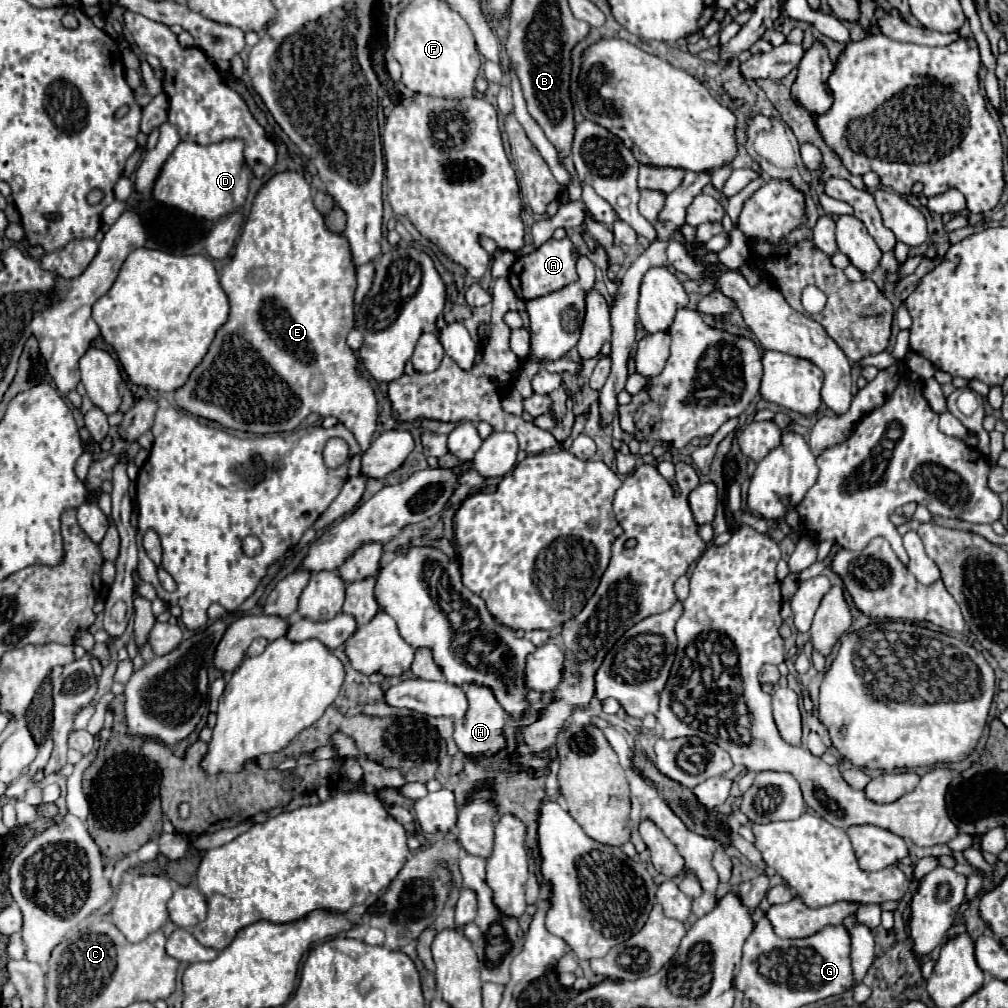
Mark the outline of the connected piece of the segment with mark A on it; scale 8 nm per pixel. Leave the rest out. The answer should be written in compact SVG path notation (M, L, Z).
M567 236L561 240L551 238L543 246L539 246L535 252L531 252L527 256L519 256L515 260L515 264L511 266L511 272L509 272L511 274L509 284L511 284L513 292L517 294L517 298L521 298L521 300L533 300L539 296L547 296L553 290L559 290L577 280L577 272L575 272L577 258L579 258L579 254Z

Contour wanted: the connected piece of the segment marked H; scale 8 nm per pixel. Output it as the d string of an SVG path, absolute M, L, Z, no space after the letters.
M471 684L465 690L465 694L469 700L469 710L463 720L455 722L453 738L457 742L457 748L469 758L495 756L499 750L503 750L507 746L507 740L503 736L503 726L507 722L507 714L503 712L503 708L499 708L499 704L495 704L495 696L491 696L489 688L479 688L479 686Z

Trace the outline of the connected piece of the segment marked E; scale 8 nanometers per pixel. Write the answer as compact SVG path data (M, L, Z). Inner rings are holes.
M281 172L275 174L275 179L279 182L279 187L283 190L285 202L263 209L261 211L249 214L245 228L239 236L239 242L235 246L235 252L229 260L229 264L225 264L225 268L221 270L221 286L229 298L231 304L231 314L229 320L219 328L205 360L191 372L189 380L185 386L181 386L175 392L175 402L179 408L191 412L193 416L205 418L205 420L213 420L217 424L221 424L223 428L233 428L233 430L243 430L243 432L253 432L253 434L271 434L271 432L291 432L295 430L311 412L319 414L321 418L325 416L335 416L339 422L343 422L355 436L355 440L361 446L361 454L369 448L373 432L375 432L375 424L377 424L377 398L375 392L369 384L369 380L361 378L357 374L357 356L355 352L347 346L345 338L351 332L355 318L353 318L353 294L355 294L355 264L351 260L351 250L347 244L347 238L343 234L335 234L331 230L327 230L325 220L321 216L321 212L313 206L313 198L311 198L311 188L305 180L303 174L299 172Z

